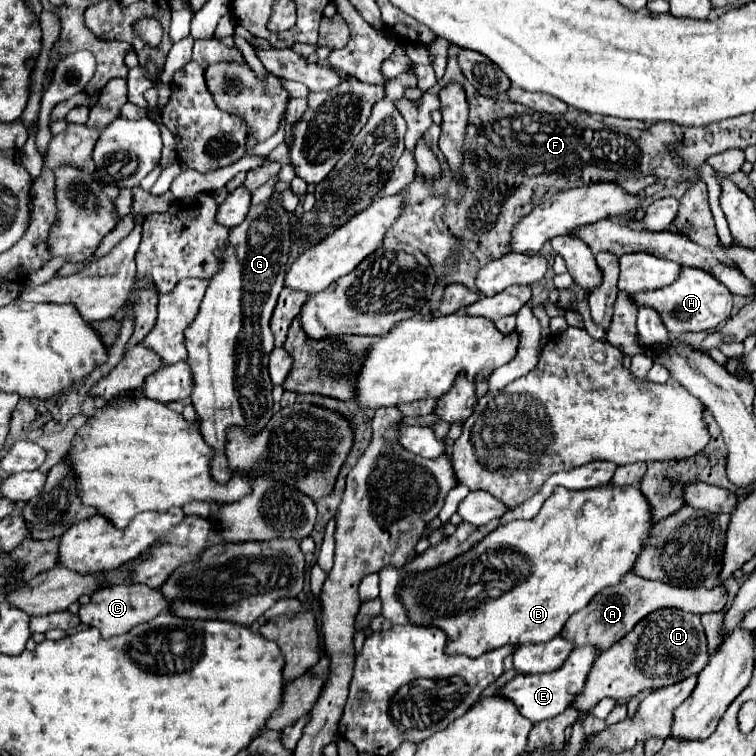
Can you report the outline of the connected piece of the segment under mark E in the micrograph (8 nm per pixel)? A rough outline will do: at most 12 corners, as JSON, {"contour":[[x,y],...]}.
{"contour":[[578,646],[560,670],[518,674],[500,690],[532,722],[574,704],[600,650]]}

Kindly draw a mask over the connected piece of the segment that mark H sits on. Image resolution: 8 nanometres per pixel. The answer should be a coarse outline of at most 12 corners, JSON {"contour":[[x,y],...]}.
{"contour":[[684,266],[666,288],[632,296],[662,314],[670,334],[728,320],[732,292]]}

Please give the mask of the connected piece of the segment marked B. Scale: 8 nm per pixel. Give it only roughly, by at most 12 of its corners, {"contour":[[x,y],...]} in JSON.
{"contour":[[638,486],[556,492],[398,584],[448,654],[548,642],[630,574]]}

